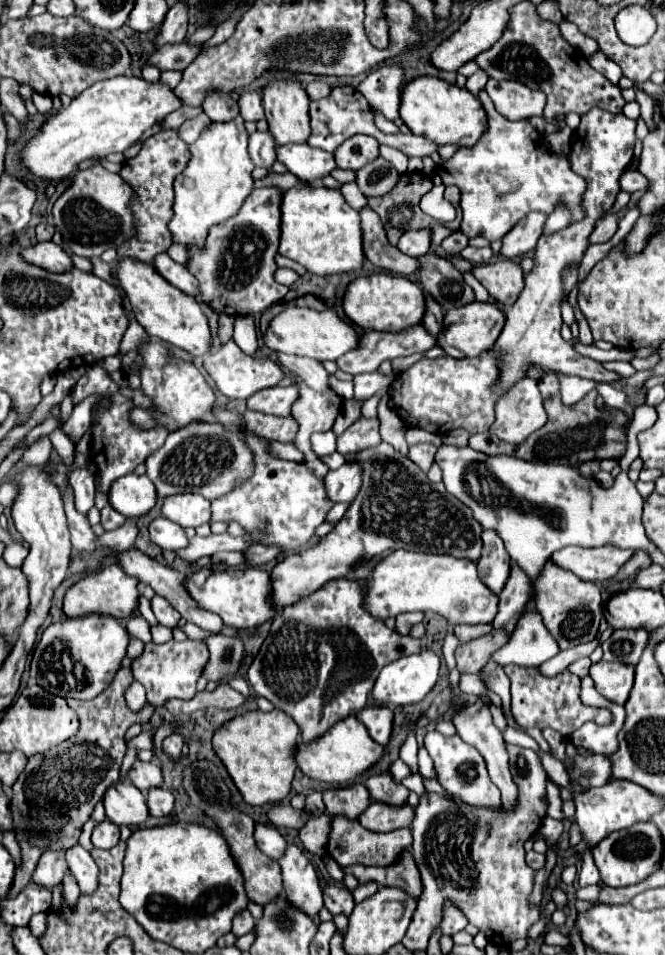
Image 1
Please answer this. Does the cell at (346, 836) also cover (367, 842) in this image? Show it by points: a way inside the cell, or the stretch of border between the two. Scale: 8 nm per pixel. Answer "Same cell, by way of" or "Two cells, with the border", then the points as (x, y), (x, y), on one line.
Same cell, by way of (364, 845)

